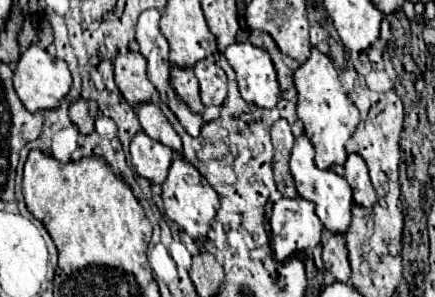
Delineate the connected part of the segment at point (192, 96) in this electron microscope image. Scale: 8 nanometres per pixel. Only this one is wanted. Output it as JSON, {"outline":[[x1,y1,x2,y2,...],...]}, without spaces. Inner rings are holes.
{"outline":[[173,65,171,69,171,85,177,91,177,95,189,105,189,109,197,115,203,115,205,105,199,97,199,81,193,73,193,69,179,69]]}

